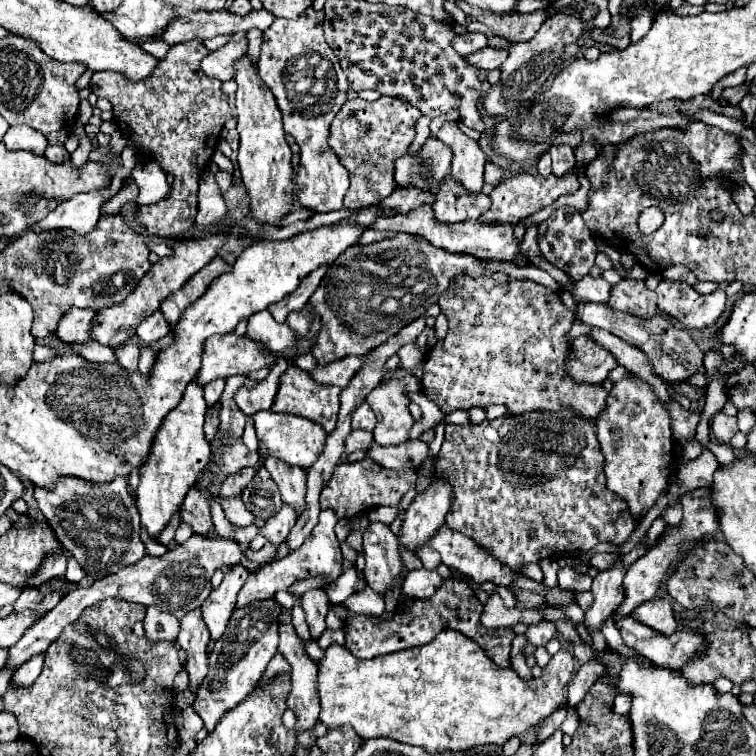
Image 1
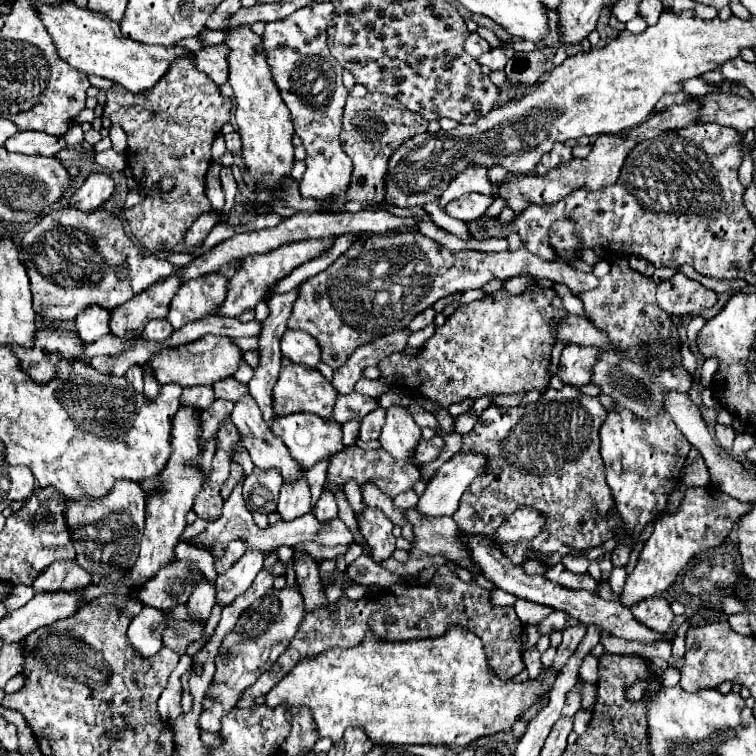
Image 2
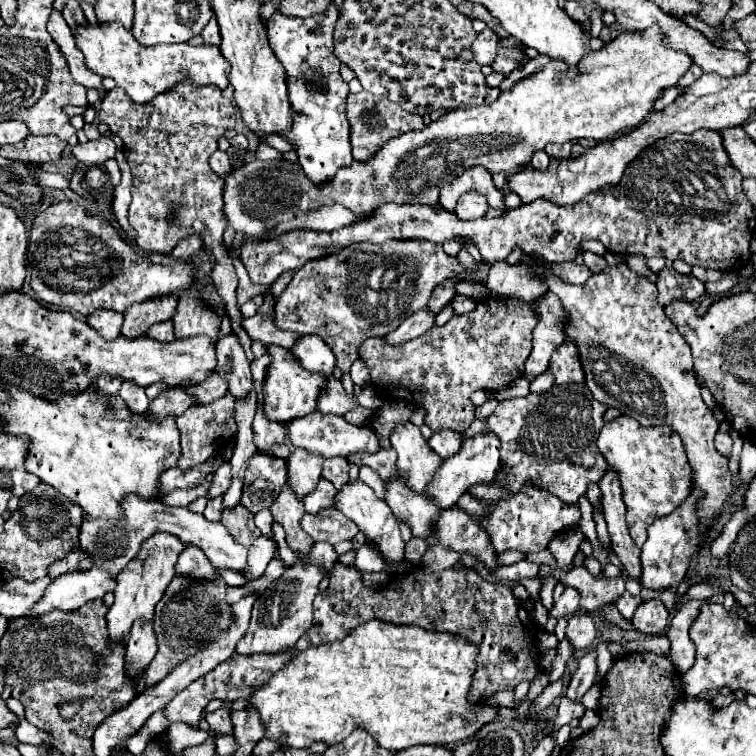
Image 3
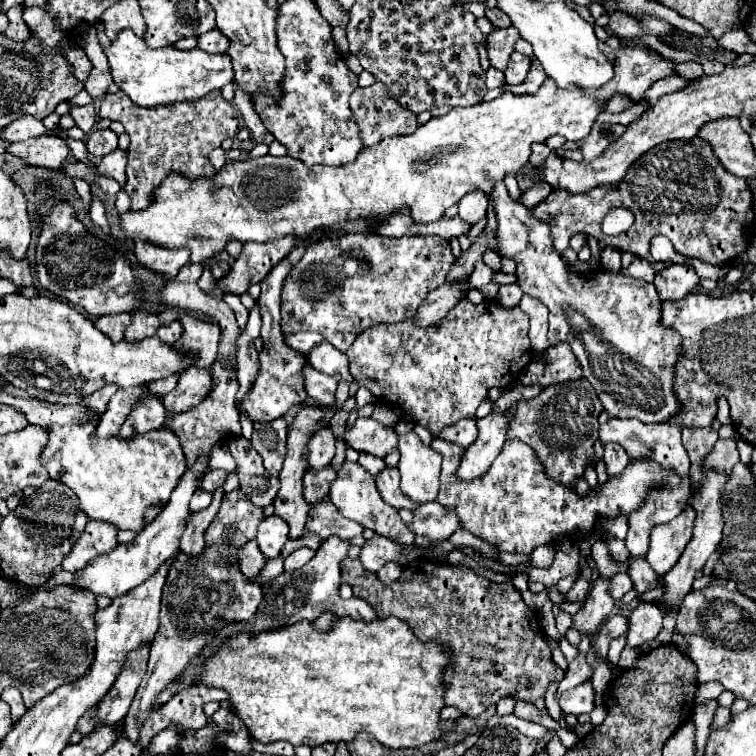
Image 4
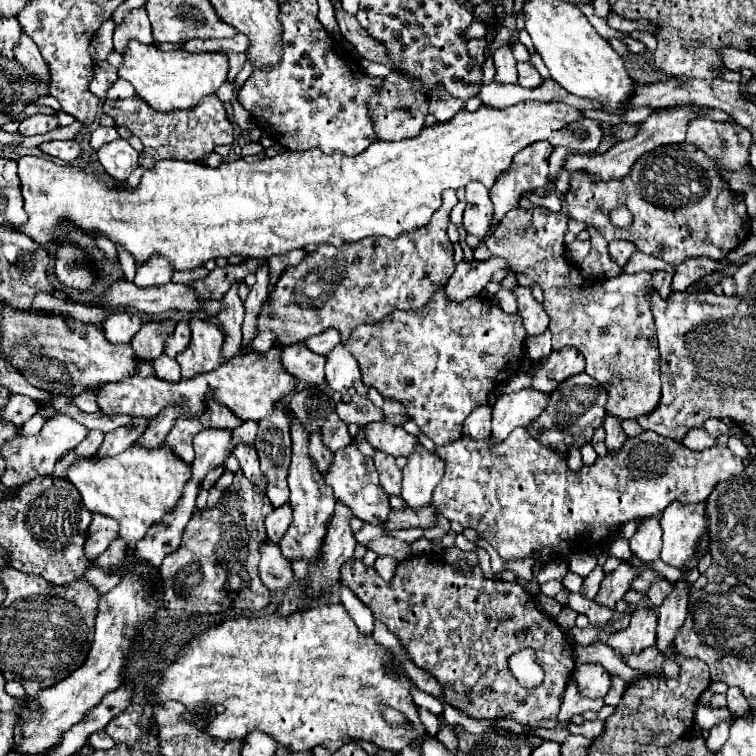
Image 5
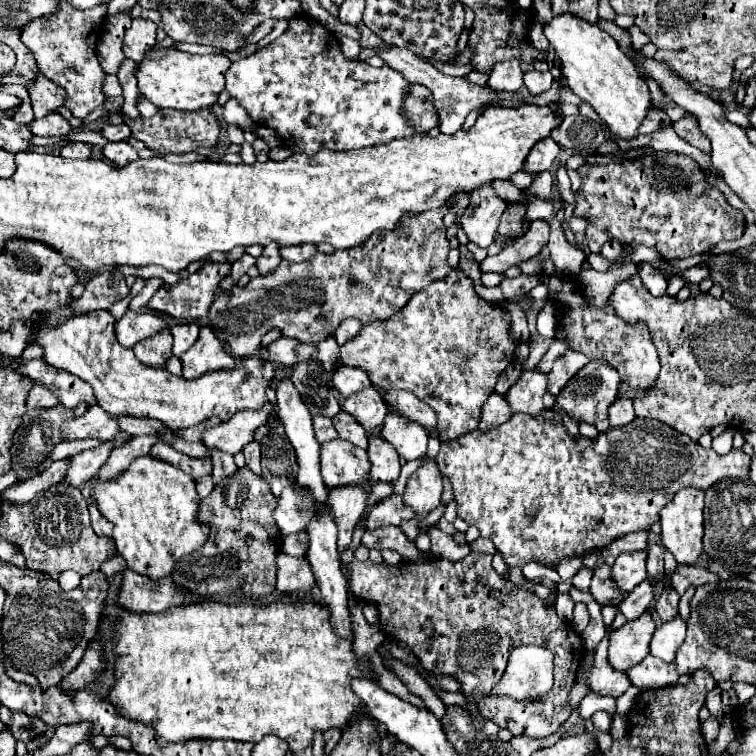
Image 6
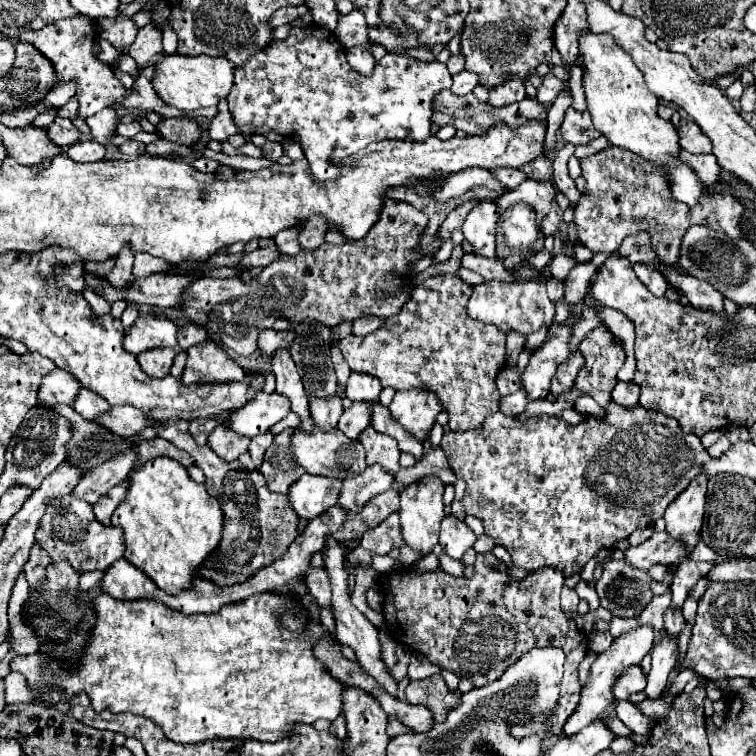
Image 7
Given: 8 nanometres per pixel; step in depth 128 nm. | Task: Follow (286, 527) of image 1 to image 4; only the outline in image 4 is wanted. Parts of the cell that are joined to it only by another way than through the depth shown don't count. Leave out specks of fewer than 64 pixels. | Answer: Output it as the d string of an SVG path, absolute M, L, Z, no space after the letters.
M324 424L314 432L314 436L308 442L308 456L306 456L308 470L322 470L324 466L330 464L332 458L334 458L334 434Z

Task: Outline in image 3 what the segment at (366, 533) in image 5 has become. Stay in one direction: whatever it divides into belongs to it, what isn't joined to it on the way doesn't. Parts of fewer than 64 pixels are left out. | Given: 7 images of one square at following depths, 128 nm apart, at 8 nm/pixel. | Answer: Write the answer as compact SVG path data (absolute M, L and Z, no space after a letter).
M336 508L322 510L320 514L304 514L302 530L314 538L314 542L330 542L338 544L342 540L352 540L358 534L358 526L348 520Z

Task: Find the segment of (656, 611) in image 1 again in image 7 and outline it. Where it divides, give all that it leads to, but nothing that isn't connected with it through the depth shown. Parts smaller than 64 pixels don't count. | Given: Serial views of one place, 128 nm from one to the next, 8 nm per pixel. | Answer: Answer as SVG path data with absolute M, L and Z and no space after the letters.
M638 626L638 628L630 630L630 632L624 632L624 636L618 636L618 638L612 642L612 646L596 658L596 662L592 664L592 672L590 672L590 684L582 690L582 694L580 694L580 704L578 704L576 712L568 718L568 722L566 722L566 726L564 726L564 734L566 734L566 736L572 736L572 734L580 732L580 730L582 730L584 726L588 726L592 720L602 718L602 716L610 710L612 700L614 700L614 696L612 696L612 686L614 686L614 682L618 680L620 672L624 672L628 666L640 664L642 658L650 652L652 644L654 644L654 632L652 632L652 628L648 628L648 626Z

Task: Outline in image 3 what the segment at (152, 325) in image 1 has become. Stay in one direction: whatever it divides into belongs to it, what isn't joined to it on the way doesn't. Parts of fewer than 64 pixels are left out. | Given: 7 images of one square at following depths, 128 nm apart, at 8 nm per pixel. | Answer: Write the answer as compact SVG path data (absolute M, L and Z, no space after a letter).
M158 322L152 328L148 328L146 336L152 336L152 340L160 340L160 342L168 342L168 340L176 340L174 338L174 326L172 322Z

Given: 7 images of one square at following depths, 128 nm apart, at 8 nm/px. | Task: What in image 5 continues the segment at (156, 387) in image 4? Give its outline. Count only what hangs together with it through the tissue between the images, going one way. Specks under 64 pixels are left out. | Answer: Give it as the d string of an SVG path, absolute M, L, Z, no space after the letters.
M160 356L158 360L152 362L152 368L156 372L156 376L160 380L168 380L168 382L176 382L180 380L180 366L174 358L168 358L168 356Z

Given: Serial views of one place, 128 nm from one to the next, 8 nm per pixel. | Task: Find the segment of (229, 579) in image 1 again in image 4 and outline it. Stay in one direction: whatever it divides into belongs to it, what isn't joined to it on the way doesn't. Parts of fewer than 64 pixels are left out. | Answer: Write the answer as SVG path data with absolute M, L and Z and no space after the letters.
M270 516L260 522L256 542L260 544L260 552L264 552L266 560L276 558L286 540L288 540L288 524L284 524L284 520L280 520L278 516Z

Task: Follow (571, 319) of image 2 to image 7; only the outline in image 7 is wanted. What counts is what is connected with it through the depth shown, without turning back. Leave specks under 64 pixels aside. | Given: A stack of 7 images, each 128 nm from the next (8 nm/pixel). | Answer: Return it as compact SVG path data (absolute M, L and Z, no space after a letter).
M464 254L462 258L462 266L472 270L472 272L478 272L484 276L484 280L500 280L500 282L512 282L512 280L518 280L516 276L512 276L512 272L508 272L500 260L496 258L484 258L484 256L478 256L478 254Z

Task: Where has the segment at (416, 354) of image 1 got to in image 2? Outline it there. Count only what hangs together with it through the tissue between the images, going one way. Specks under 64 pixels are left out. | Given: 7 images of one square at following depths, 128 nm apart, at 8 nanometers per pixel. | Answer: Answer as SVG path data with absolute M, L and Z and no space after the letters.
M430 324L430 326L422 328L420 332L414 332L414 334L408 338L410 342L408 342L408 346L404 348L404 354L412 354L410 350L418 350L418 348L420 348L420 346L422 346L422 344L424 344L432 334L434 334L434 328L436 328L436 326Z

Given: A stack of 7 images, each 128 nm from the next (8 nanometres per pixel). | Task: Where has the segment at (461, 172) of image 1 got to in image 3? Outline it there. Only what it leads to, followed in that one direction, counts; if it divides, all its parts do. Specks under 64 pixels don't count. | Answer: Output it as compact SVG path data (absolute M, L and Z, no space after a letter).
M482 166L466 170L452 184L448 184L448 188L444 188L444 192L440 192L440 206L444 206L446 210L454 210L458 198L464 192L472 192L472 190L478 192L478 194L484 194L488 198L490 208L506 210L506 206L504 206L504 194L494 186L492 176Z

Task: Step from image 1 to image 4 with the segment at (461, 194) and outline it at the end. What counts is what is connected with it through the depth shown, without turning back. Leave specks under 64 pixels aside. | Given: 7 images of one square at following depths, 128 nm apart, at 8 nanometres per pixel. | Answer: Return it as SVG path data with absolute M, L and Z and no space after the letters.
M480 190L462 196L462 200L458 202L458 216L470 224L482 220L486 216L486 210L488 210L488 198Z

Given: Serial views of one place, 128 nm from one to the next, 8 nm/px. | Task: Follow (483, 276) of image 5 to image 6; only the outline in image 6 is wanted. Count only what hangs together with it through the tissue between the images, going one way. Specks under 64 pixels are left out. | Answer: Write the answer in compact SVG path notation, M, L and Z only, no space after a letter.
M536 220L530 224L530 230L522 238L508 244L500 254L486 256L480 262L480 272L502 274L510 266L518 266L520 262L536 256L546 246L546 242L548 242L548 224L542 220Z

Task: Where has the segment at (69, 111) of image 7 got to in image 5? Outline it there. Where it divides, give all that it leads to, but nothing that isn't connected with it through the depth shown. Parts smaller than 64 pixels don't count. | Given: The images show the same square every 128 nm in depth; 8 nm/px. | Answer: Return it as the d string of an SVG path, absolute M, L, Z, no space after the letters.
M22 32L20 40L14 48L14 56L22 66L26 66L30 70L30 74L50 80L50 74L48 74L48 68L44 64L44 58L42 58L40 50L36 48L36 44L32 40L28 40L28 36L24 36L24 32Z

